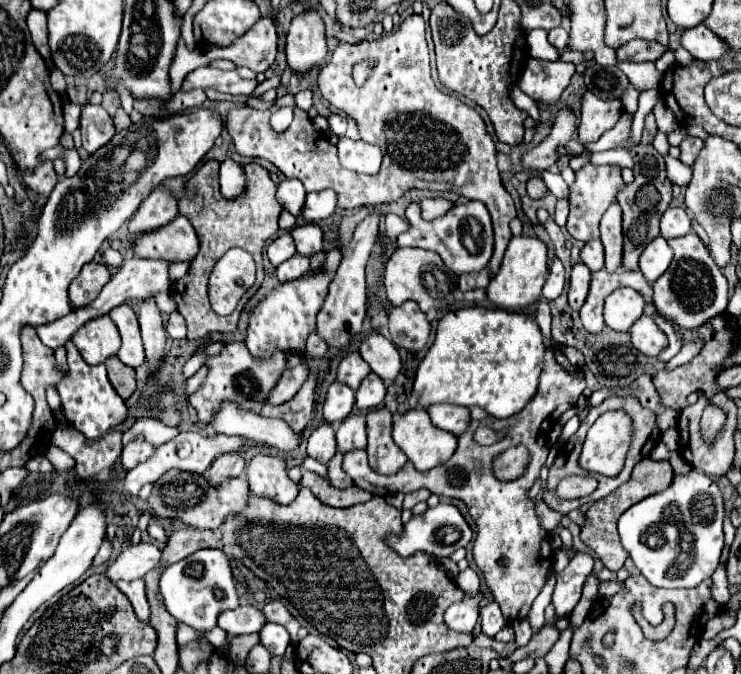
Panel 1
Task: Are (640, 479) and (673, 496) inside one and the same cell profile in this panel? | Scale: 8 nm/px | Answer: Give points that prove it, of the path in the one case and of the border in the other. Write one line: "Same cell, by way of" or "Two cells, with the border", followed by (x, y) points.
Two cells, with the border (628, 556), (628, 552), (623, 548), (617, 530), (617, 522), (621, 514), (626, 512), (631, 506), (638, 504), (641, 500), (669, 488), (674, 475)

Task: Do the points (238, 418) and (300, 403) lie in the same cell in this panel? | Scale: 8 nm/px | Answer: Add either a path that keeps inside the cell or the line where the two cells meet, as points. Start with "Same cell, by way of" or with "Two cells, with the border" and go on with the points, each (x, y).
Two cells, with the border (258, 411), (258, 413), (261, 416), (284, 420), (291, 427), (291, 430), (293, 430), (293, 432), (303, 434)

